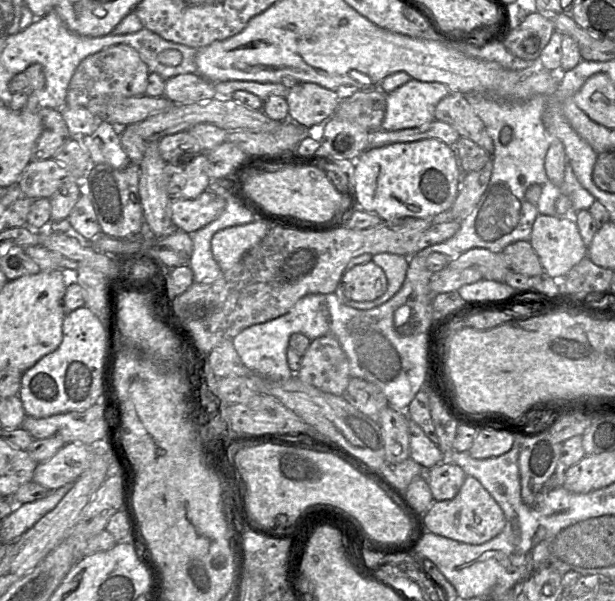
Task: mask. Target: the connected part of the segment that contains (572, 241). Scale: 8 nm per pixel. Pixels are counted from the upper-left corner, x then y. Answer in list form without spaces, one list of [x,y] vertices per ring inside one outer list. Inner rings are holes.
[[[537,216],[529,243],[544,271],[553,278],[564,278],[587,256],[587,246],[573,216]]]

